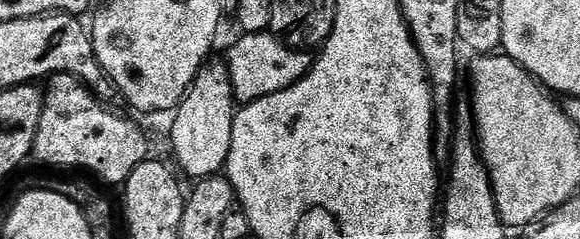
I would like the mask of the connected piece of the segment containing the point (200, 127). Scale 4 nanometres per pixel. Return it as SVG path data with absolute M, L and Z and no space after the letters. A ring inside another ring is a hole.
M206 65L203 77L190 89L187 95L187 106L193 114L177 112L173 118L173 150L177 153L177 162L193 177L193 180L212 178L222 173L229 160L232 126L234 115L213 114L216 110L232 111L235 106L233 85L229 82L229 72L224 65ZM233 106L233 107L232 107Z

